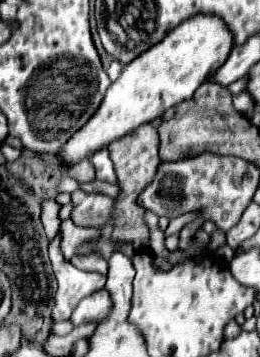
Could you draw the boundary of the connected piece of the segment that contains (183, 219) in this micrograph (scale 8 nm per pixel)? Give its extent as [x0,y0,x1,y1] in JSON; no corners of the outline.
[165,212,199,238]

